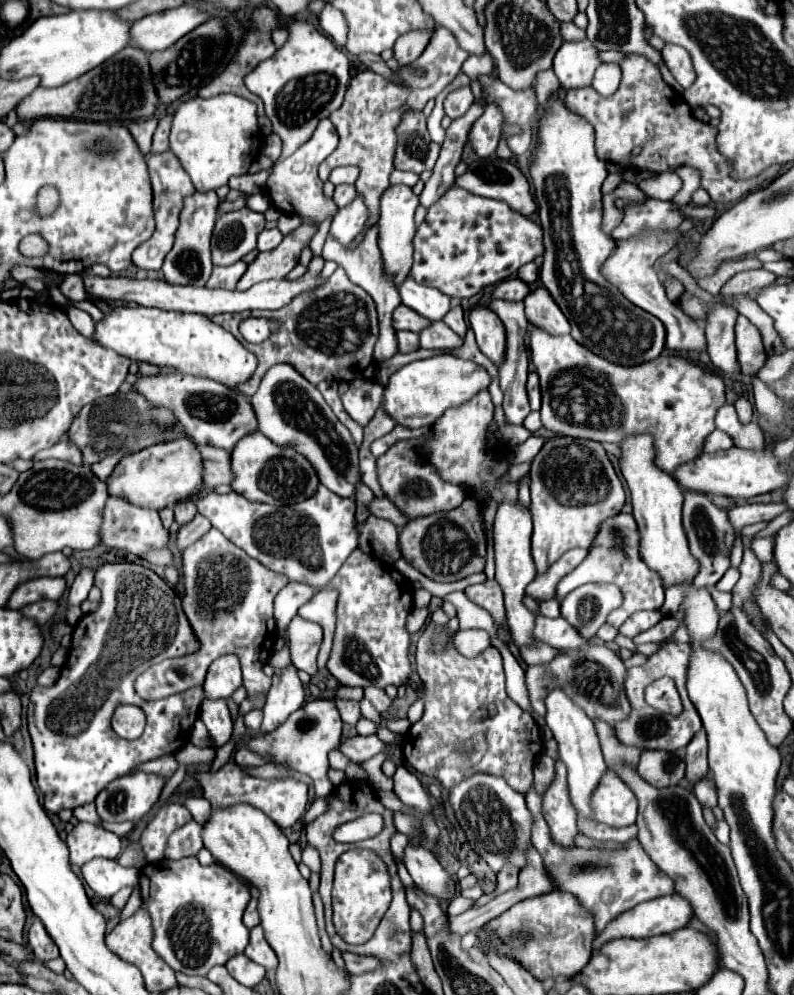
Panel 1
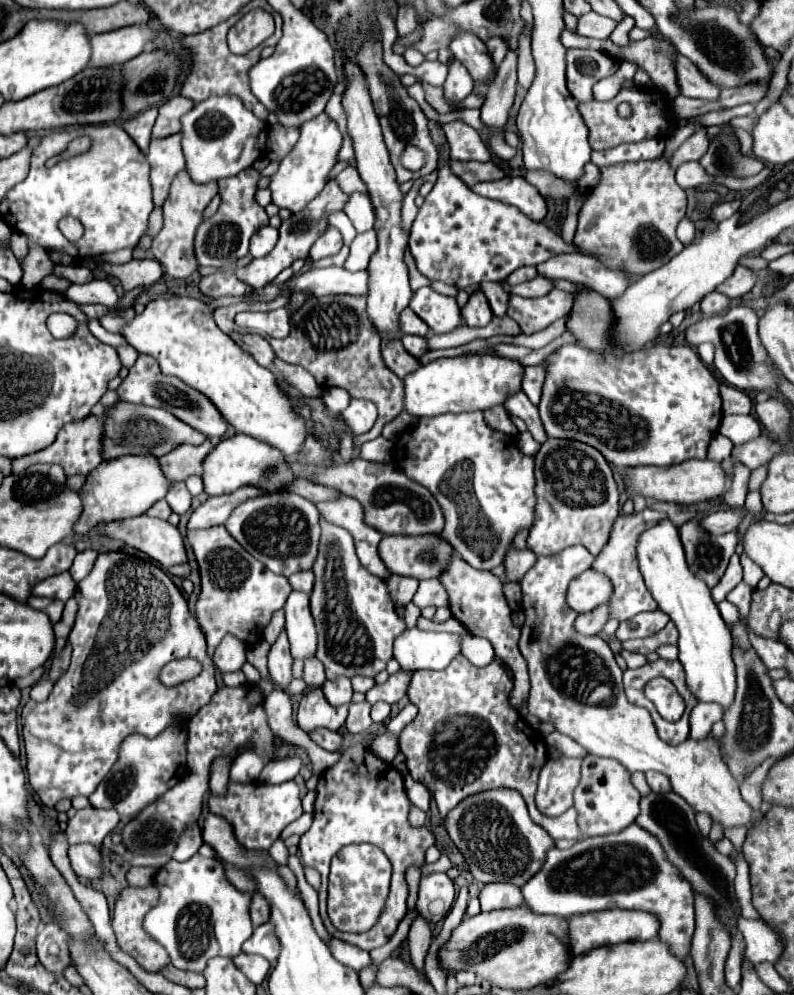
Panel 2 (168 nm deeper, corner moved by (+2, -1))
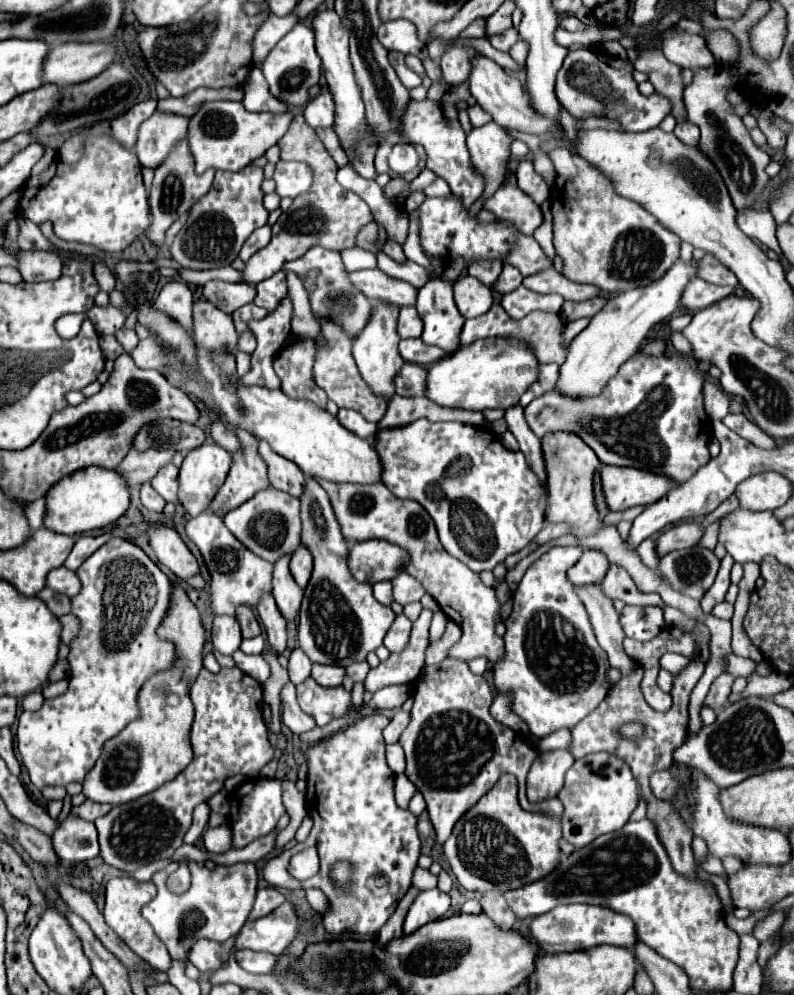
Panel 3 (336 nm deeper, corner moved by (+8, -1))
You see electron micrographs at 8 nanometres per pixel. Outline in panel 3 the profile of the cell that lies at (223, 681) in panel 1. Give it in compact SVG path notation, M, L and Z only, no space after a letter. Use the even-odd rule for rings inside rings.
M215 618L213 630L211 630L211 642L215 650L219 650L225 656L233 656L233 652L241 646L241 630L239 622L235 618Z

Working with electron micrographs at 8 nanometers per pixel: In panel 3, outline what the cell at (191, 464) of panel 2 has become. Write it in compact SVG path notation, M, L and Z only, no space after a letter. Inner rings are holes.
M149 448L143 454L139 454L137 450L129 450L127 458L119 464L117 470L127 476L129 486L141 486L143 482L150 482L159 472L159 468L171 464L173 456L175 450Z

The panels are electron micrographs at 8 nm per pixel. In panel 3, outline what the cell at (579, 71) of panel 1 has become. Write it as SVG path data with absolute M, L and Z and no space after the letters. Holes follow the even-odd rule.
M601 50L569 52L557 74L555 92L561 106L577 120L583 120L587 114L607 114L607 118L619 118L623 128L629 132L647 132L657 128L659 122L671 114L671 102L665 96L657 92L653 96L643 96L637 90L629 60L615 58Z

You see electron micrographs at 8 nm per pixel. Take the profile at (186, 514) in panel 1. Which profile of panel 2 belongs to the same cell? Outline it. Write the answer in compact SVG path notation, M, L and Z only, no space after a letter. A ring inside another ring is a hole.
M171 482L169 494L165 496L165 500L169 502L173 512L177 512L179 516L185 514L189 510L189 506L191 506L191 494L189 494L185 482Z

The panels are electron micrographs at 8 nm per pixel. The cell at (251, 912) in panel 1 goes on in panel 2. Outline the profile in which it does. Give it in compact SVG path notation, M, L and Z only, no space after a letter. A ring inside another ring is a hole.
M253 894L253 904L251 904L251 920L253 926L265 924L269 920L269 902L265 902L265 898L261 898L261 894Z

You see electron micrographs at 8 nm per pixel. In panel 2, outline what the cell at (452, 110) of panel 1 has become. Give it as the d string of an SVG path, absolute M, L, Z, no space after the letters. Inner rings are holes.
M453 60L453 66L449 66L449 74L447 74L447 80L445 80L443 88L445 88L447 98L453 98L453 100L461 102L467 94L471 94L473 78L465 70L465 66L461 66L457 60Z

